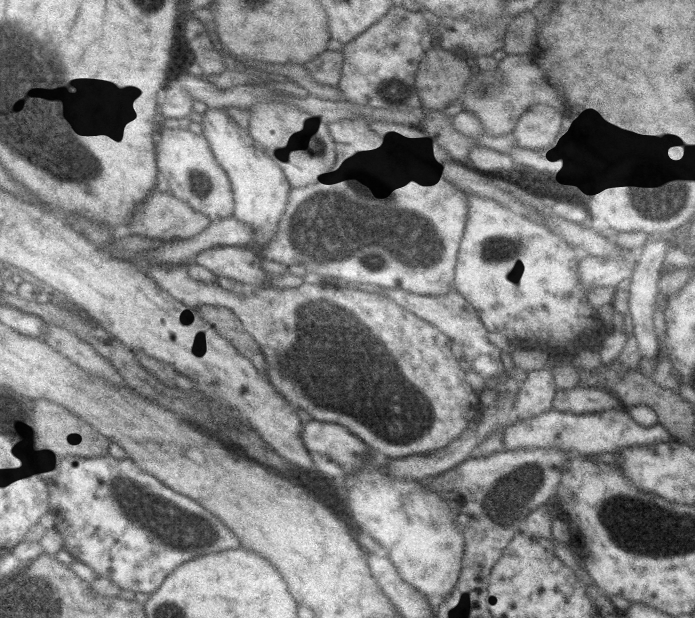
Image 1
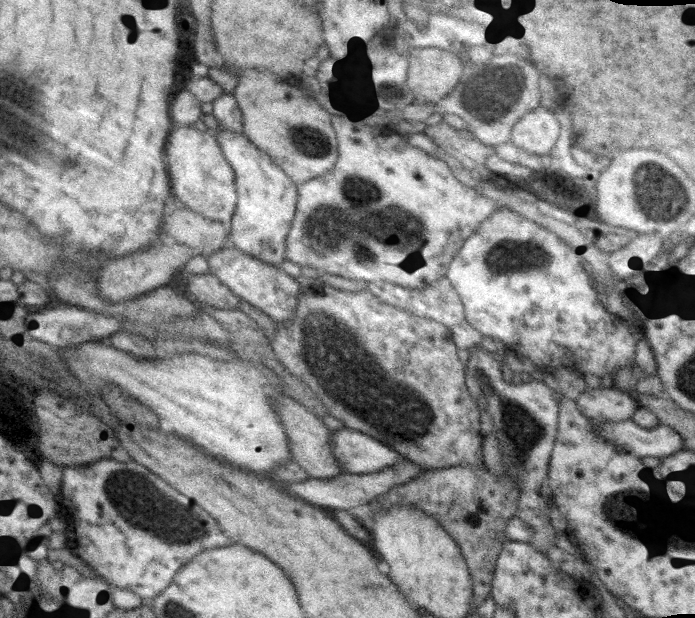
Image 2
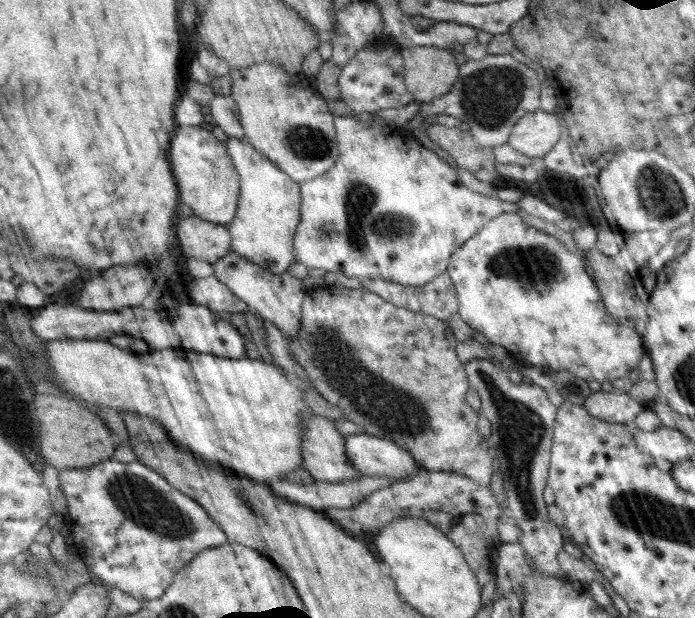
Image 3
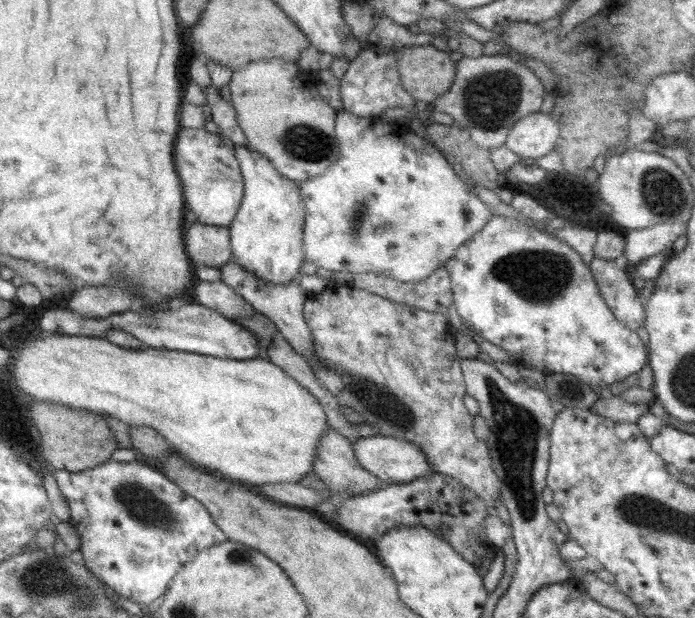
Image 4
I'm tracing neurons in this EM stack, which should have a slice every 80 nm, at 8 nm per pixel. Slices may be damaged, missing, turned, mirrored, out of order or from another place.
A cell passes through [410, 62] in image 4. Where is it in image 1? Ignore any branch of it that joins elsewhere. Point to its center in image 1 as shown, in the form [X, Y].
[440, 78]

